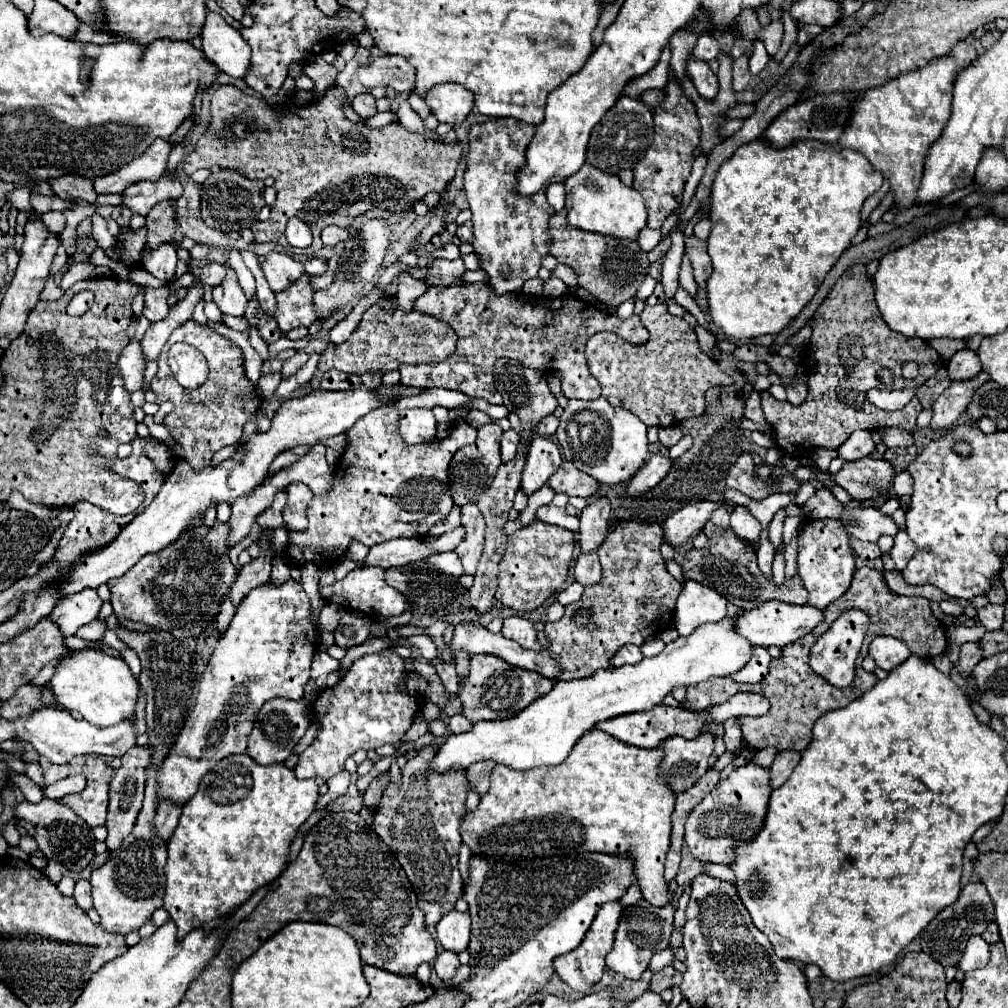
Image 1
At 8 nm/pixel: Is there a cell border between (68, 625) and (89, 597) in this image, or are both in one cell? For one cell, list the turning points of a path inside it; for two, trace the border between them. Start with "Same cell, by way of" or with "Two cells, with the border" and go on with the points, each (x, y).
Same cell, by way of (79, 614)

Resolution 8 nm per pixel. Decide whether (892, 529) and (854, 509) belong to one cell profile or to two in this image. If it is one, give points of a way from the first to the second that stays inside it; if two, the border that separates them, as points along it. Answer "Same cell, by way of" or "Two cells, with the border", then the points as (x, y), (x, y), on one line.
Same cell, by way of (872, 524)

